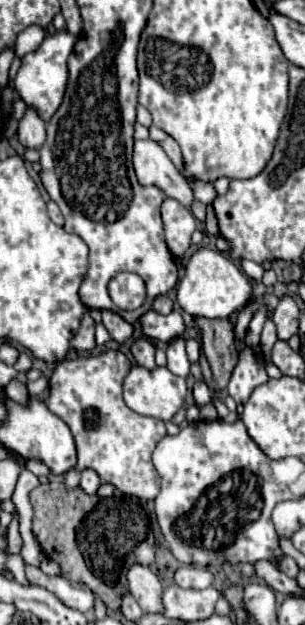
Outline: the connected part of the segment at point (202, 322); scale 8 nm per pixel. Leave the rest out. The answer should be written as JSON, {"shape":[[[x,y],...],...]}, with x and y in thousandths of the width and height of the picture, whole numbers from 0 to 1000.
{"shape":[[[643,510],[643,523],[662,536],[662,562],[682,571],[715,622],[734,622],[754,610],[754,597],[780,578],[780,562],[767,552],[767,520],[754,510]]]}

